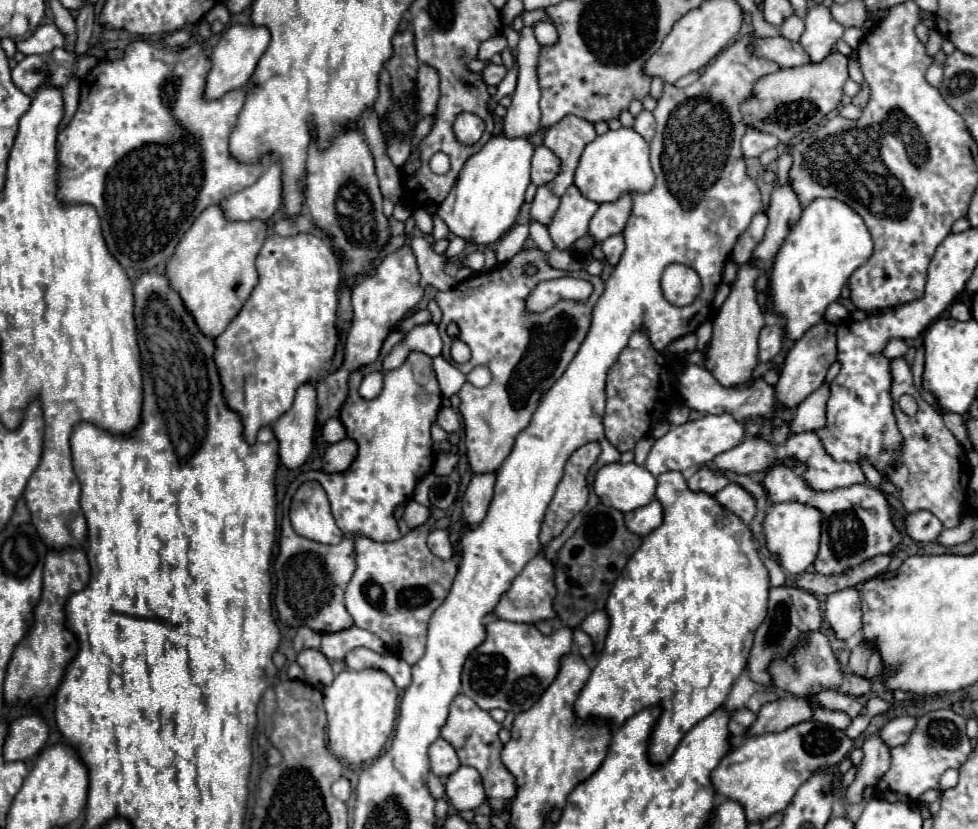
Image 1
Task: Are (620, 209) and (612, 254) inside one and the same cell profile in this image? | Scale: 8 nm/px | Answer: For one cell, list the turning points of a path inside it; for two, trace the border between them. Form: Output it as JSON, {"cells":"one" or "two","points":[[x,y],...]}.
{"cells":"two","points":[[600,243],[603,242],[603,240],[609,238],[609,236],[614,236],[623,233]]}

